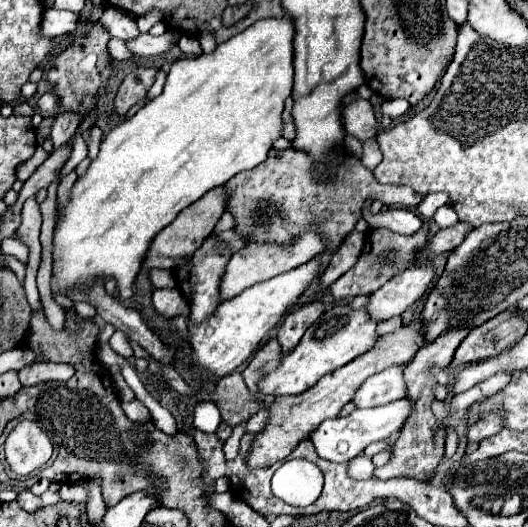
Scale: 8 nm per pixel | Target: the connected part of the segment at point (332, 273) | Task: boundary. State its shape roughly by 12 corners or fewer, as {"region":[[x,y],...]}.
{"region":[[353,230],[331,256],[321,288],[357,262],[365,238]]}

